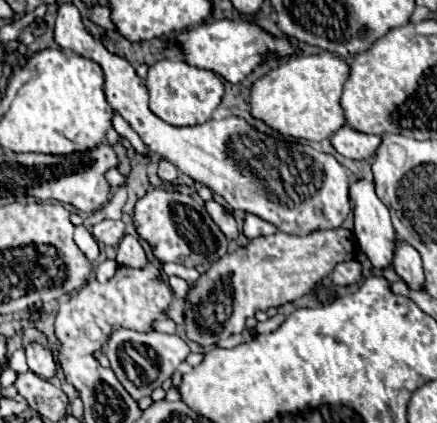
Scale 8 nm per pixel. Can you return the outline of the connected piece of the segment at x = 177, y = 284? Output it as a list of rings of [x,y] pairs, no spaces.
[[[170,277],[170,287],[174,289],[174,293],[176,293],[176,299],[180,299],[180,301],[186,301],[186,295],[188,295],[188,289],[190,289],[190,285],[184,281],[184,279],[180,279],[180,277]]]

